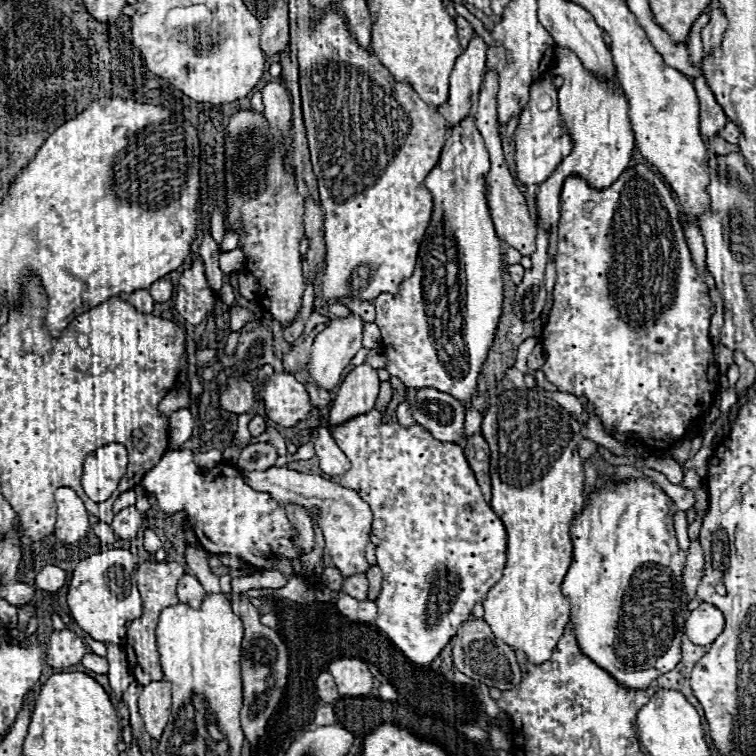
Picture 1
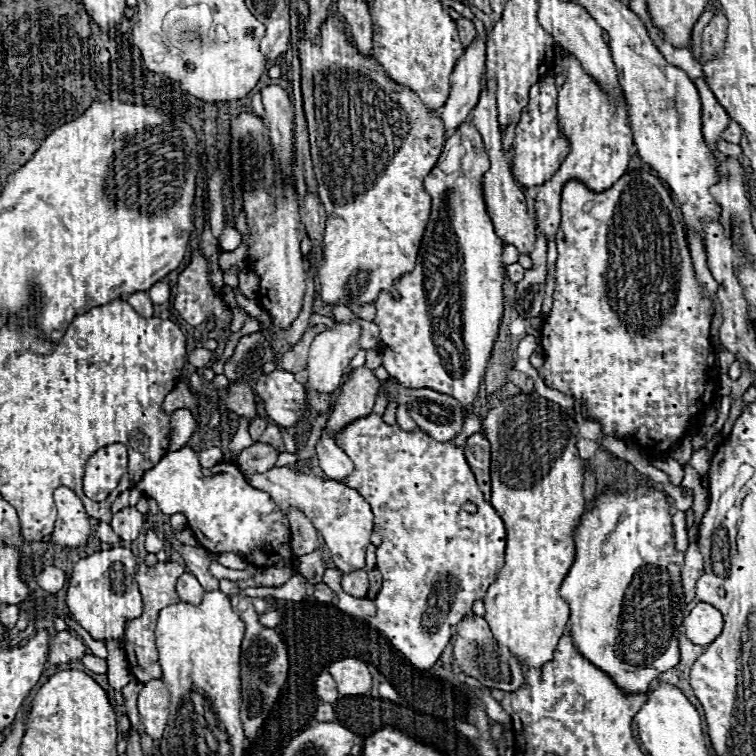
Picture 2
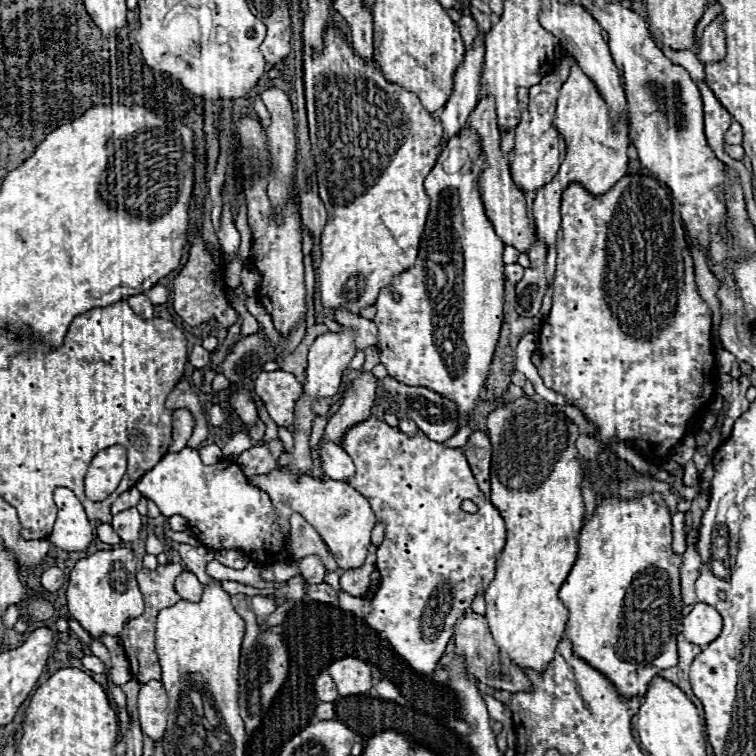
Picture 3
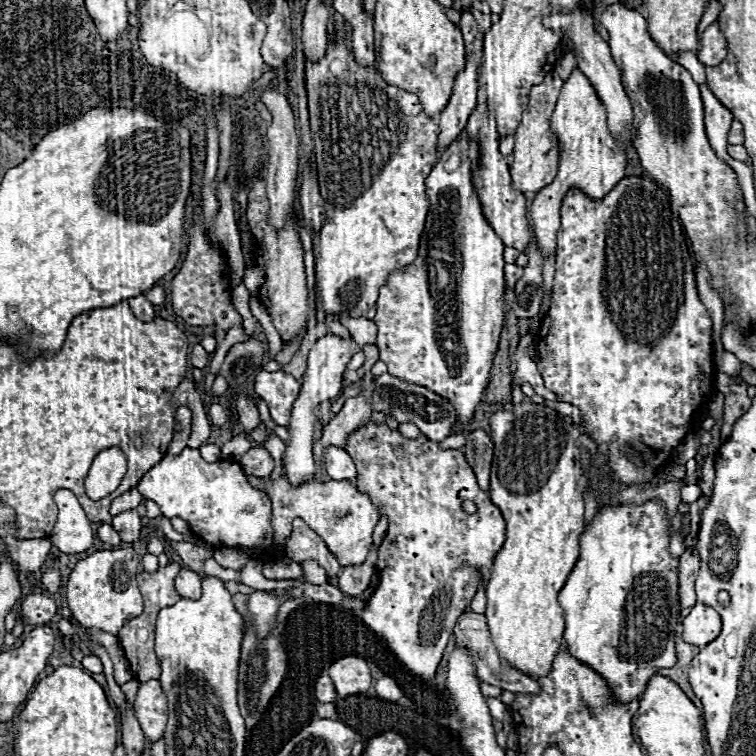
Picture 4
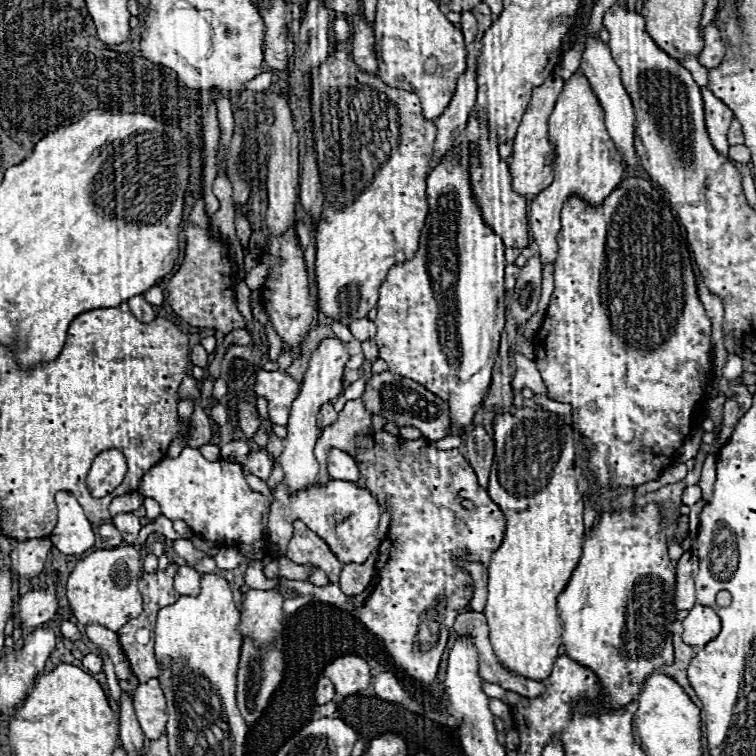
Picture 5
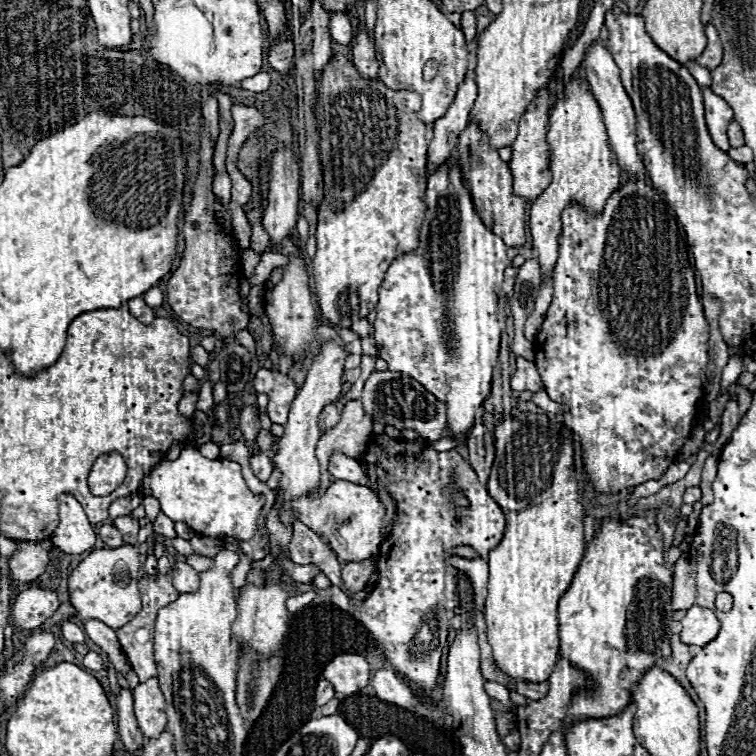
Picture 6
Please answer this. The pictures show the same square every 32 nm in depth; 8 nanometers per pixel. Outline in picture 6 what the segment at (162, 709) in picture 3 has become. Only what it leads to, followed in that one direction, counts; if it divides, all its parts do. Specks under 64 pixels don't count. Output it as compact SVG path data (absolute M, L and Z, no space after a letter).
M150 678L148 682L138 684L134 690L134 712L138 728L146 738L156 738L166 728L166 704L158 680Z

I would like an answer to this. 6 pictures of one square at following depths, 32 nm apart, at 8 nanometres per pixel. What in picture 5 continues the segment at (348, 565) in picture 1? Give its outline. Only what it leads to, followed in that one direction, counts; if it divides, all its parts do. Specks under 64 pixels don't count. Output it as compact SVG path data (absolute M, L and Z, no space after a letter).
M332 480L326 488L312 486L292 496L280 482L276 488L272 488L272 494L274 500L268 514L268 532L272 542L270 548L276 550L278 556L286 552L286 544L290 540L290 524L296 518L300 518L308 528L312 528L312 532L316 532L322 540L326 540L326 544L342 564L350 562L360 564L372 552L378 550L380 540L376 538L376 530L380 524L380 516L384 514L384 508L376 502L376 498L368 490L354 486L352 482L346 480Z

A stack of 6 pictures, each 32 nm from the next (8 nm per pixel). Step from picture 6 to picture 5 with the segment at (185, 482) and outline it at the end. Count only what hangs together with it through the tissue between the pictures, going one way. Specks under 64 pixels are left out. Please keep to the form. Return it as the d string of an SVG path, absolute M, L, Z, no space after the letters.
M186 446L178 458L164 458L150 472L146 472L138 492L146 498L154 498L166 518L184 520L206 540L222 544L252 544L268 534L268 500L248 488L242 476L242 466L228 460L204 460L204 456L190 446Z

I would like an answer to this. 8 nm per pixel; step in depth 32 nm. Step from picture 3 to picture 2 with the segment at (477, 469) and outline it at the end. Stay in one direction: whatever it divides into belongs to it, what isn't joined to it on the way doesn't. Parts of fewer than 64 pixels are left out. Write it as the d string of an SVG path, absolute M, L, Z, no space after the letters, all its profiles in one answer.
M482 432L472 434L466 440L464 454L478 480L480 490L484 492L484 498L490 500L490 444L488 444L488 438Z

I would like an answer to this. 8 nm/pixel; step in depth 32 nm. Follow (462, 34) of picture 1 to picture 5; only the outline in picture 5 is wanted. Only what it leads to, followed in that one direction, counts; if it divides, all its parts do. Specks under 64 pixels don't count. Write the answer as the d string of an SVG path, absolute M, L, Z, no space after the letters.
M464 12L460 24L462 24L462 32L464 32L466 42L474 42L474 38L476 38L476 18L474 18L474 14Z

